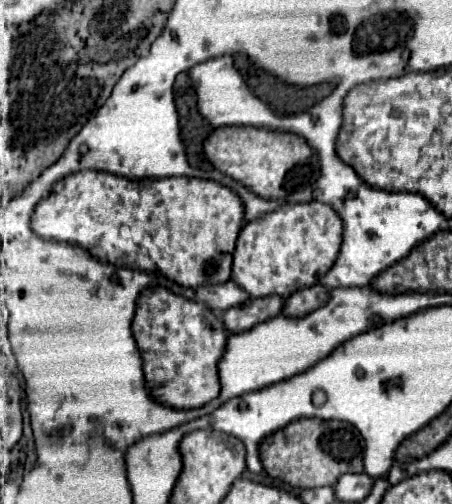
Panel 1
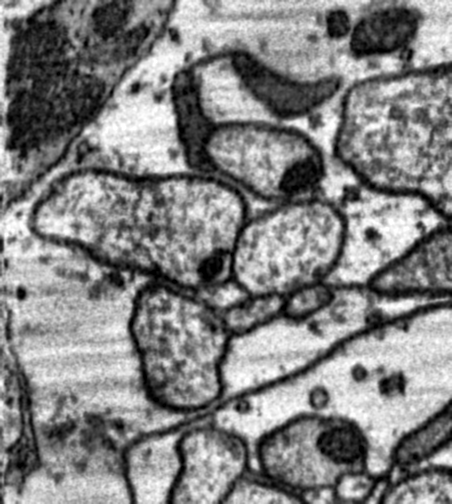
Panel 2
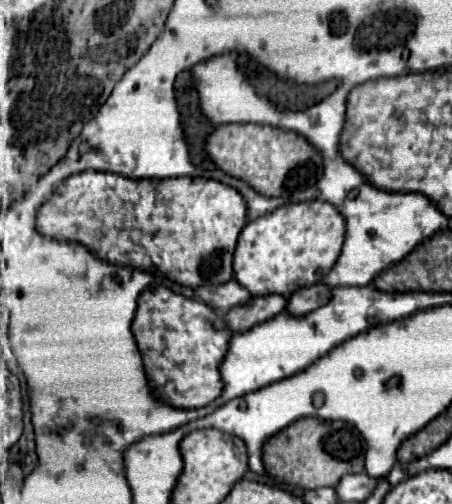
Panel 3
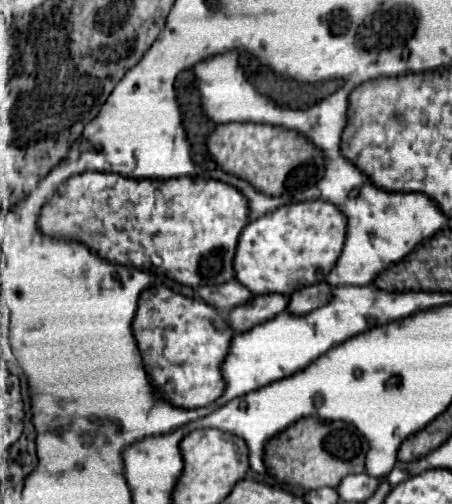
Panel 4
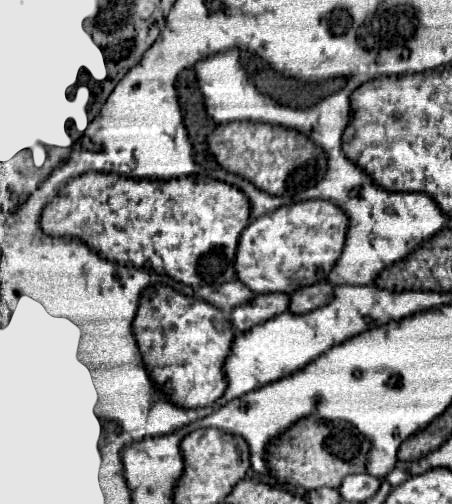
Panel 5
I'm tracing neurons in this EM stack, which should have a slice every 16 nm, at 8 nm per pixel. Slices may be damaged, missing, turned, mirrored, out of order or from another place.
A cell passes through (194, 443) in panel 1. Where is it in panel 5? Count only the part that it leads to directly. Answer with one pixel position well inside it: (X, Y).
(215, 462)

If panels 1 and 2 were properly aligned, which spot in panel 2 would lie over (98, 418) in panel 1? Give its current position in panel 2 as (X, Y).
(98, 418)

